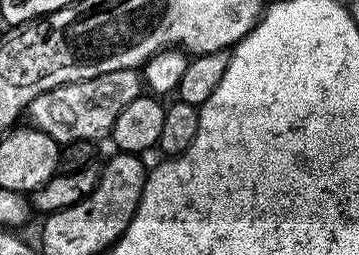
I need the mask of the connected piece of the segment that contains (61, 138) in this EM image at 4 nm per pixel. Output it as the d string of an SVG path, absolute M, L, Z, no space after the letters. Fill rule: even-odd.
M133 68L100 74L99 77L88 78L86 81L74 81L71 84L56 86L54 89L37 96L28 109L29 123L44 134L48 134L60 146L71 144L77 140L98 142L101 136L109 137L113 133L114 123L120 114L120 110L124 110L124 106L128 106L128 102L132 102L137 96L143 95L143 92L144 81Z

